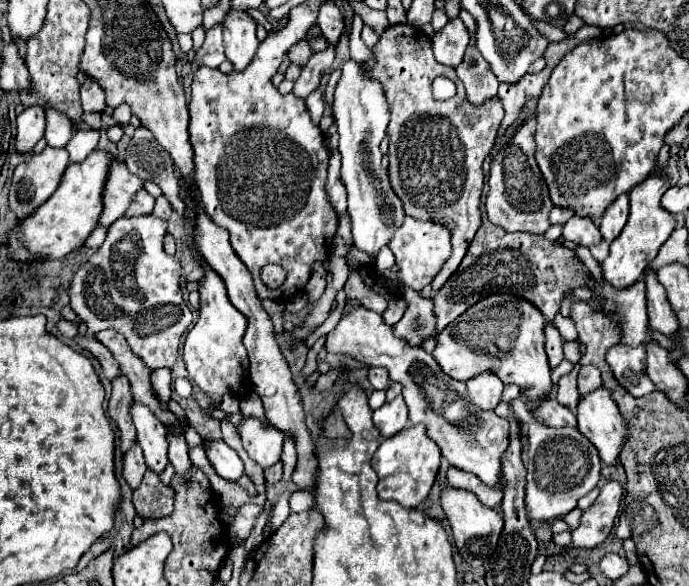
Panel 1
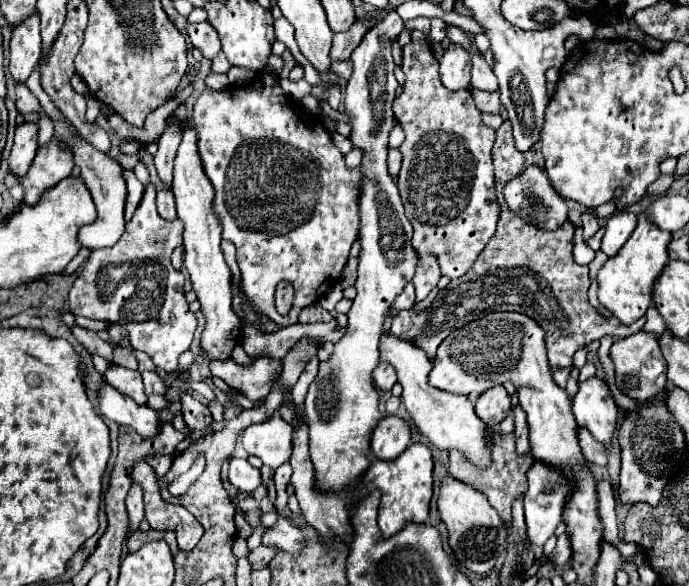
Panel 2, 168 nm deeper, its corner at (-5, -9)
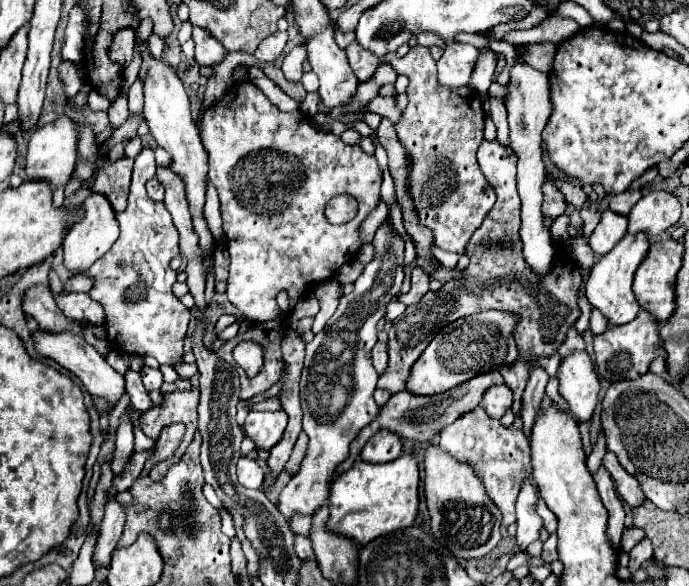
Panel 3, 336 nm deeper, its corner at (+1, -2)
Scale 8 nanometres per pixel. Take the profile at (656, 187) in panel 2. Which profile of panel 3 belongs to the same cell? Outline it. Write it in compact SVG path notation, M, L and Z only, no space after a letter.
M636 189L636 191L626 191L626 193L620 193L620 195L614 195L610 197L610 209L614 213L620 213L620 215L628 215L630 213L630 207L636 205L642 197L642 189Z

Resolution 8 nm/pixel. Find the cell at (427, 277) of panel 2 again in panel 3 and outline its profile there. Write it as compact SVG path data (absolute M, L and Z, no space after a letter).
M412 271L412 277L410 277L410 291L408 293L400 293L398 295L398 301L402 301L404 305L414 305L418 303L426 291L428 291L428 283L430 283L430 277L426 275L426 271Z

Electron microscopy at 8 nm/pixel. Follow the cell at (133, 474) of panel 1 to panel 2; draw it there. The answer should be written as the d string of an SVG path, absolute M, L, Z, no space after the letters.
M132 486L126 496L126 512L128 512L128 534L138 530L144 518L144 502L142 502L142 488Z

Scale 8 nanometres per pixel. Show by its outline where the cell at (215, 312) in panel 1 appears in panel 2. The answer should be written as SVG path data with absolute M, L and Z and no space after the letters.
M190 122L182 128L182 140L174 158L174 182L172 192L176 196L178 218L184 222L184 266L190 274L194 292L202 304L206 316L206 328L202 332L202 350L210 360L230 358L234 344L240 340L242 322L232 310L232 290L230 290L230 268L220 250L222 242L222 224L214 214L214 186L204 174L202 160L198 154L198 134Z

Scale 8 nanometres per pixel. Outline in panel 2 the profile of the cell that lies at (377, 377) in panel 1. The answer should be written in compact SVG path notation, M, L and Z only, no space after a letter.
M380 362L378 368L374 370L374 384L378 390L384 390L384 392L390 392L392 386L396 384L396 370L392 364L388 362Z

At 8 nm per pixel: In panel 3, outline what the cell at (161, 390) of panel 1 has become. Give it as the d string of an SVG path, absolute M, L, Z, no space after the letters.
M142 367L142 381L144 381L144 387L146 387L146 391L150 393L150 391L154 391L154 389L160 389L160 385L164 383L164 379L162 379L162 373L160 373L160 369L150 369L150 367Z

